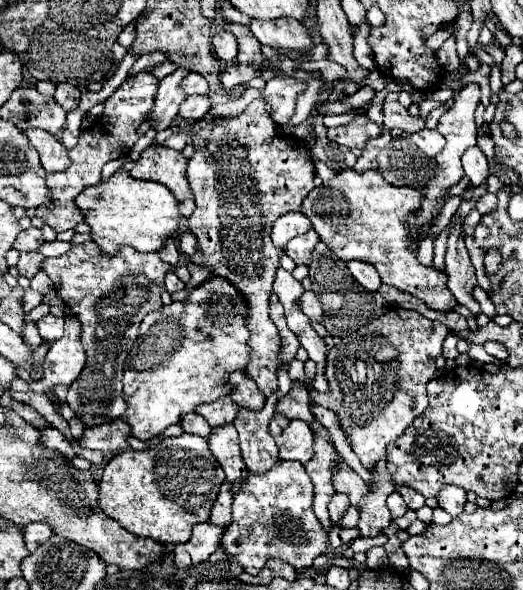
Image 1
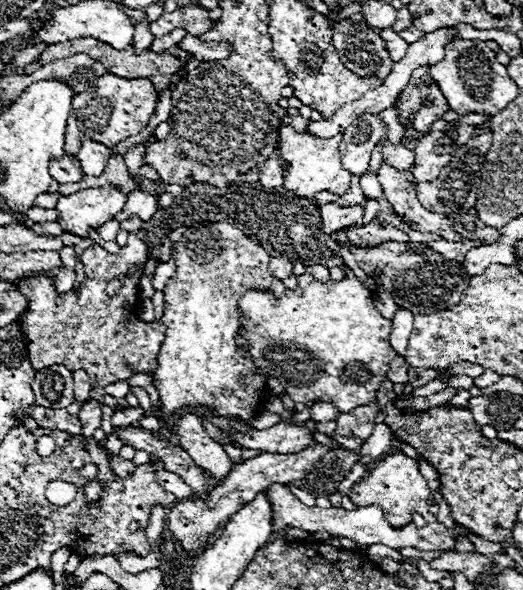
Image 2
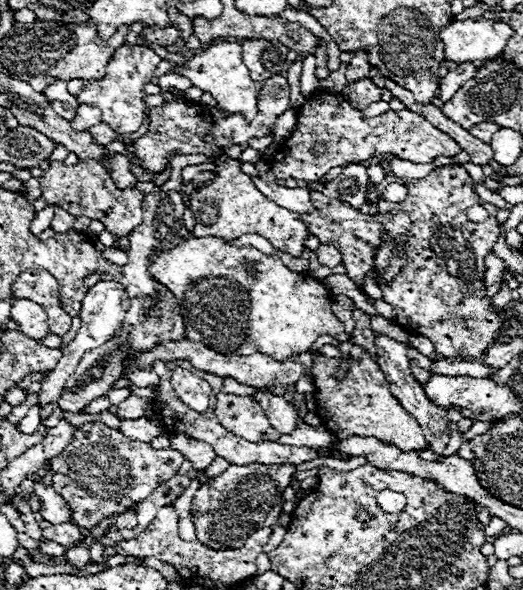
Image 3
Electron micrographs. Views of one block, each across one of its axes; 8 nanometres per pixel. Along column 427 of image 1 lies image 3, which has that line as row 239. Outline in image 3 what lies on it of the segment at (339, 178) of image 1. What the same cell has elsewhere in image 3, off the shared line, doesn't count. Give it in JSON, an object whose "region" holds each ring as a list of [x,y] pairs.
{"region":[[[222,156],[216,160],[218,178],[198,186],[192,192],[192,212],[196,218],[196,226],[192,234],[196,238],[202,236],[218,236],[224,240],[236,240],[244,234],[260,234],[264,236],[276,250],[298,258],[304,250],[304,240],[308,236],[306,224],[300,220],[298,212],[290,212],[272,200],[268,200],[256,186],[252,184],[250,176],[240,170],[240,162]]]}

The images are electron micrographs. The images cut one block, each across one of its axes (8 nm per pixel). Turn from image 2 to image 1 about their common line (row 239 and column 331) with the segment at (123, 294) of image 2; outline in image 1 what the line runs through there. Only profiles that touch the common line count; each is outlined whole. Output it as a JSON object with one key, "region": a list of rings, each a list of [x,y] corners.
{"region":[[[364,114],[354,118],[350,124],[346,126],[338,126],[338,128],[328,128],[328,138],[334,140],[340,146],[348,146],[348,148],[364,148],[370,140],[378,138],[378,126],[374,122],[370,122]]]}

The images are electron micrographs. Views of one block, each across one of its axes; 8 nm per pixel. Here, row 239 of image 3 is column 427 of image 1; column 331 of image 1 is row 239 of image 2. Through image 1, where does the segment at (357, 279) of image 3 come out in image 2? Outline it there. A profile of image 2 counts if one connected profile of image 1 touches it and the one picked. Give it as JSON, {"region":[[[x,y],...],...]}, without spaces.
{"region":[[[378,220],[366,224],[366,226],[352,226],[352,230],[346,232],[348,242],[352,244],[368,244],[368,246],[376,246],[382,244],[384,240],[396,240],[396,242],[408,242],[410,238],[392,226],[380,226]]]}

